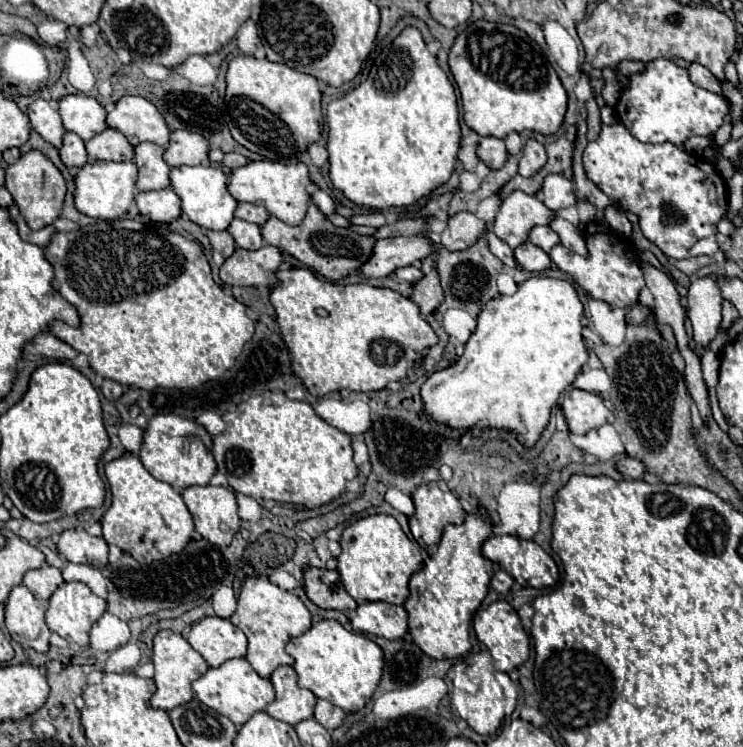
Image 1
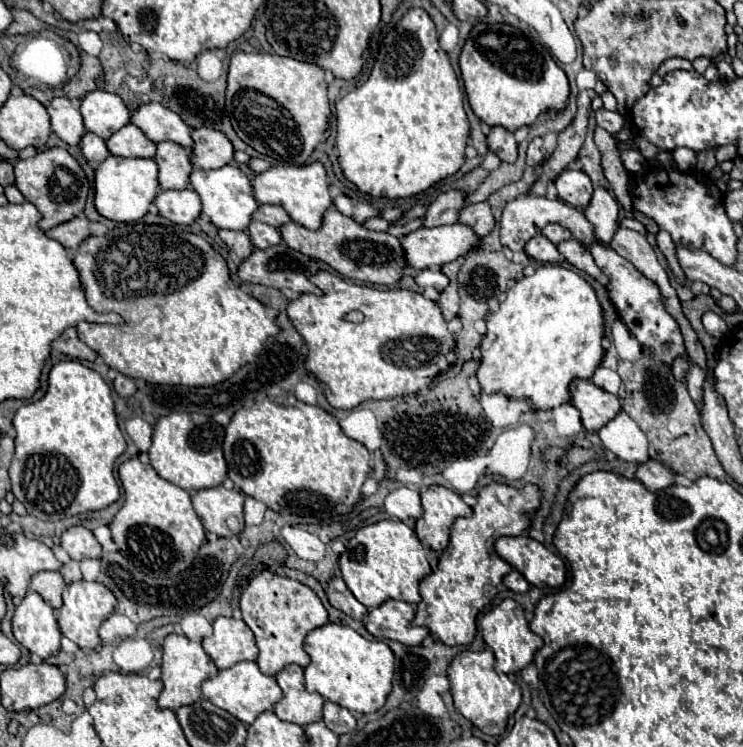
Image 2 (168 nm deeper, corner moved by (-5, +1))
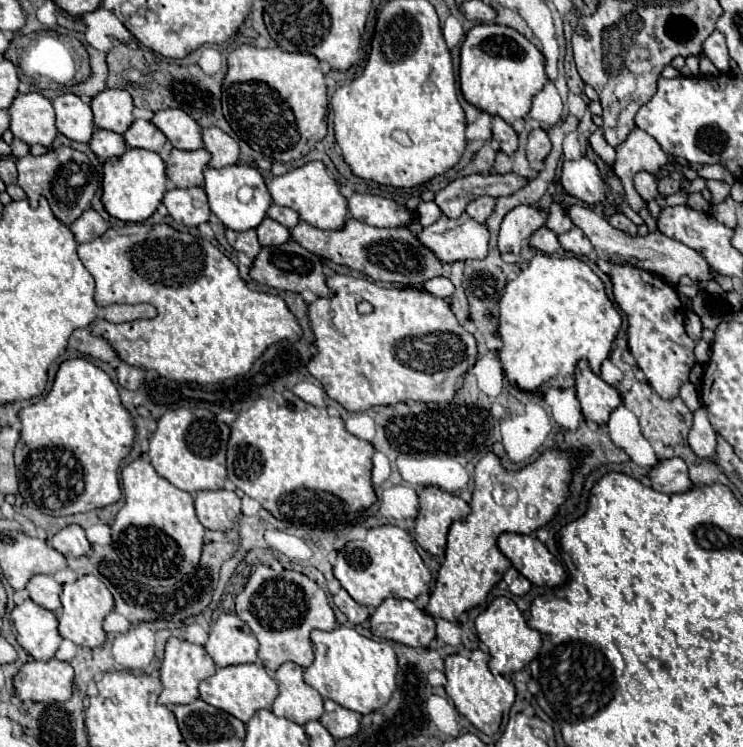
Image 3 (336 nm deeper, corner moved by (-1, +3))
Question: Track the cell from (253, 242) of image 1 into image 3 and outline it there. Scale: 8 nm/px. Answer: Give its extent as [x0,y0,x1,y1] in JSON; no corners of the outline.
[257,218,289,246]

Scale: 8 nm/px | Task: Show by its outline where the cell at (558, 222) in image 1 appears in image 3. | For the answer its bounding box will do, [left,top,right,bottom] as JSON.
[609,264,695,400]

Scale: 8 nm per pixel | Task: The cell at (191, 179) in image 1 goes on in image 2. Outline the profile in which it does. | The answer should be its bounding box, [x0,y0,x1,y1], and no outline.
[191,164,259,230]

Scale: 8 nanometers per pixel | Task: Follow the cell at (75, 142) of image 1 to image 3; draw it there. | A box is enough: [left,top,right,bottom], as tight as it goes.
[89,130,127,162]

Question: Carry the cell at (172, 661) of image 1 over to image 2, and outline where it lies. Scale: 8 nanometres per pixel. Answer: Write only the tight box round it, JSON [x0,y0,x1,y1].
[159,634,217,710]

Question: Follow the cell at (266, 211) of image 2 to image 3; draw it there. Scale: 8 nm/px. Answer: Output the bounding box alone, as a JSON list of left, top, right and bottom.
[267,204,299,230]

